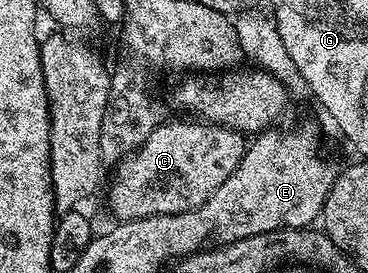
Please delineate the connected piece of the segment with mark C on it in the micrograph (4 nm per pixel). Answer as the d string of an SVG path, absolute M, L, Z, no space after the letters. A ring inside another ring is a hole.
M183 120L159 124L139 149L114 165L115 177L107 192L107 204L116 221L193 210L204 204L213 190L237 170L249 147L244 133L206 122L191 123L195 124Z

